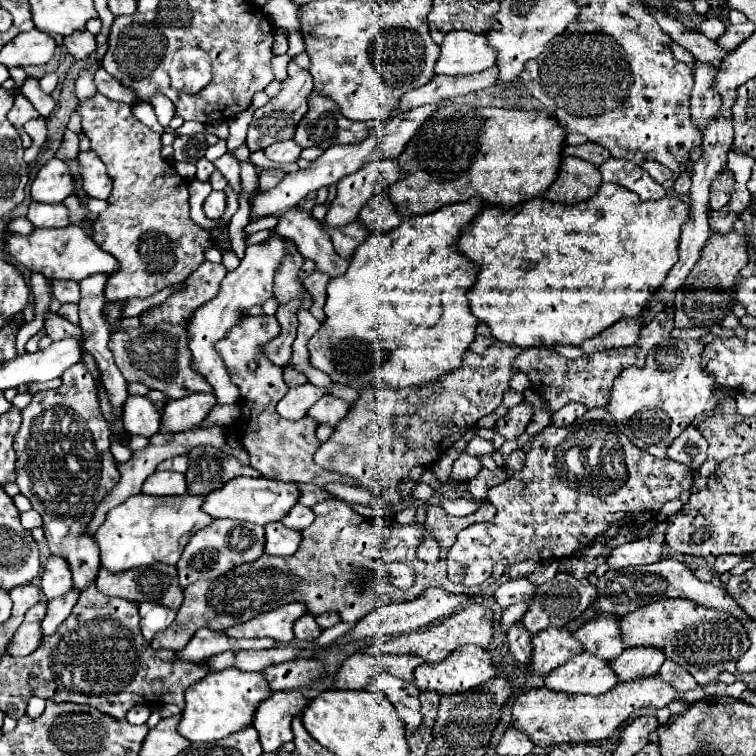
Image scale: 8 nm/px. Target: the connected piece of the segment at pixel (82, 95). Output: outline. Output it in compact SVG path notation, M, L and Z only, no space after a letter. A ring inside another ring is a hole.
M96 60L90 68L80 70L80 76L76 80L76 96L78 96L78 100L88 100L90 96L98 94L96 84L94 84L94 72L96 72L98 66L100 66L100 60Z

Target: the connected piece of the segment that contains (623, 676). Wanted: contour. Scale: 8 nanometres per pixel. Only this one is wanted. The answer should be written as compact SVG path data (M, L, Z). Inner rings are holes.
M640 646L640 648L626 648L618 658L610 660L610 666L616 672L618 682L628 682L636 678L656 676L664 660L666 656L662 654L662 650L654 646Z

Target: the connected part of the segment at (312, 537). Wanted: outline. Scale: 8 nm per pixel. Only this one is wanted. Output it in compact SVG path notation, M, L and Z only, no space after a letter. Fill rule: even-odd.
M328 498L312 506L316 520L302 530L302 542L298 552L288 558L278 556L260 556L256 562L236 566L228 574L220 576L214 582L194 582L184 590L184 602L178 610L178 616L170 628L156 634L150 642L154 650L182 650L192 634L198 628L226 630L228 626L246 622L262 612L280 608L290 602L304 602L308 614L318 616L324 612L338 612L342 622L358 622L372 610L392 602L414 600L416 594L422 594L426 588L436 586L448 592L474 596L477 588L468 588L454 584L446 574L446 552L454 544L458 532L466 526L464 518L450 516L442 506L426 506L426 522L436 540L440 542L440 560L438 564L424 564L416 556L418 548L418 524L402 526L396 520L372 518L366 520L346 502ZM402 562L414 568L416 580L414 586L406 592L390 586L384 574L380 572L384 564Z

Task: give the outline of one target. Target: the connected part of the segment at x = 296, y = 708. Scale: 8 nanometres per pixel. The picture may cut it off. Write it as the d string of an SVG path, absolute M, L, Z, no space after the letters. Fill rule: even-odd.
M274 692L256 708L254 728L260 734L264 752L276 752L284 742L292 740L290 722L308 706L300 692Z

